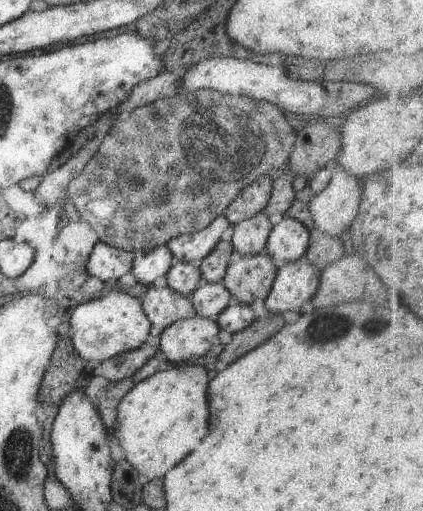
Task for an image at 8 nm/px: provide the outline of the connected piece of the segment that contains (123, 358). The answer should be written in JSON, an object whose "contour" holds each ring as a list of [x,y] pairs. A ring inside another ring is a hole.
{"contour":[[[144,344],[137,349],[112,355],[110,358],[98,362],[93,368],[92,375],[101,375],[109,382],[131,377],[154,353],[153,347]]]}

